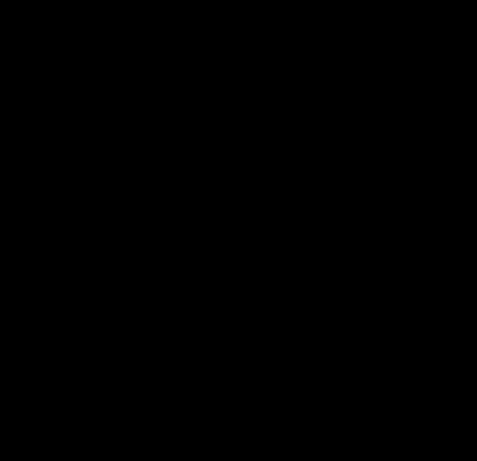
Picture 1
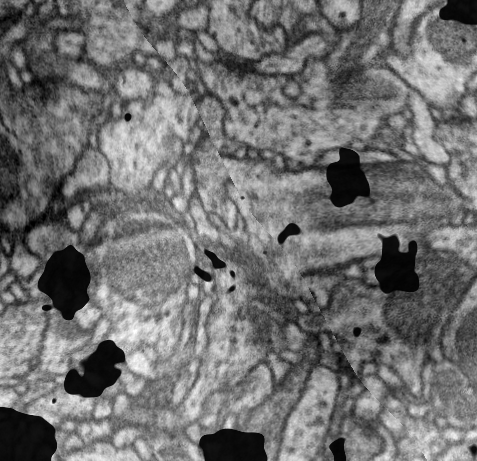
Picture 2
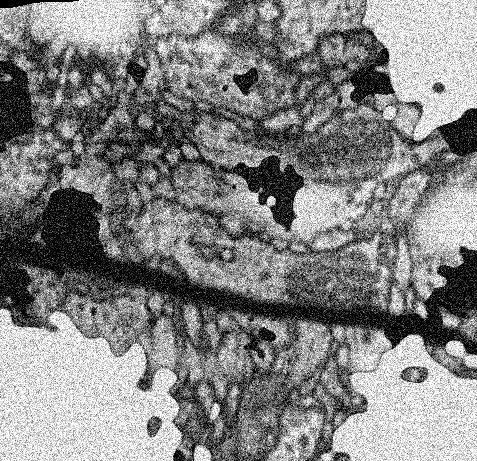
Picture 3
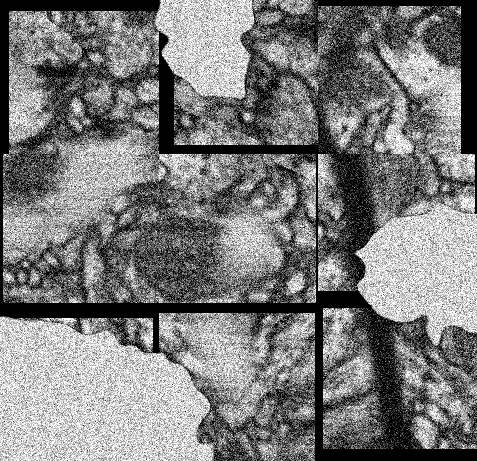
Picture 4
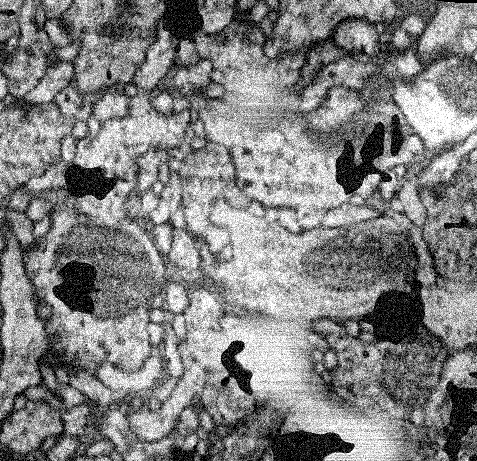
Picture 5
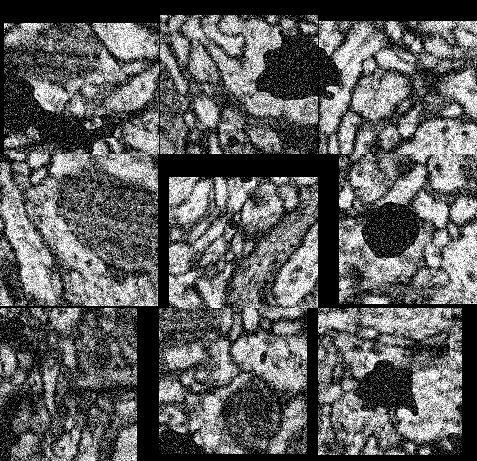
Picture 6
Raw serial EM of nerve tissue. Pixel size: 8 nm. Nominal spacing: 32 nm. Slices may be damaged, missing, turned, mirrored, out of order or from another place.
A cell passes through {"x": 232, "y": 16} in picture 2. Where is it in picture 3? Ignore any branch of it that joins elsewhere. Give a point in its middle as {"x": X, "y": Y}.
{"x": 224, "y": 71}

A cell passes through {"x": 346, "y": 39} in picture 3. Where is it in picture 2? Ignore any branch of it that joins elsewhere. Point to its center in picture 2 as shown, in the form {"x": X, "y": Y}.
{"x": 343, "y": 9}

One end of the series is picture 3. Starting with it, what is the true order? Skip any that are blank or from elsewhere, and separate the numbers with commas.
3, 6, 5, 4, 2

